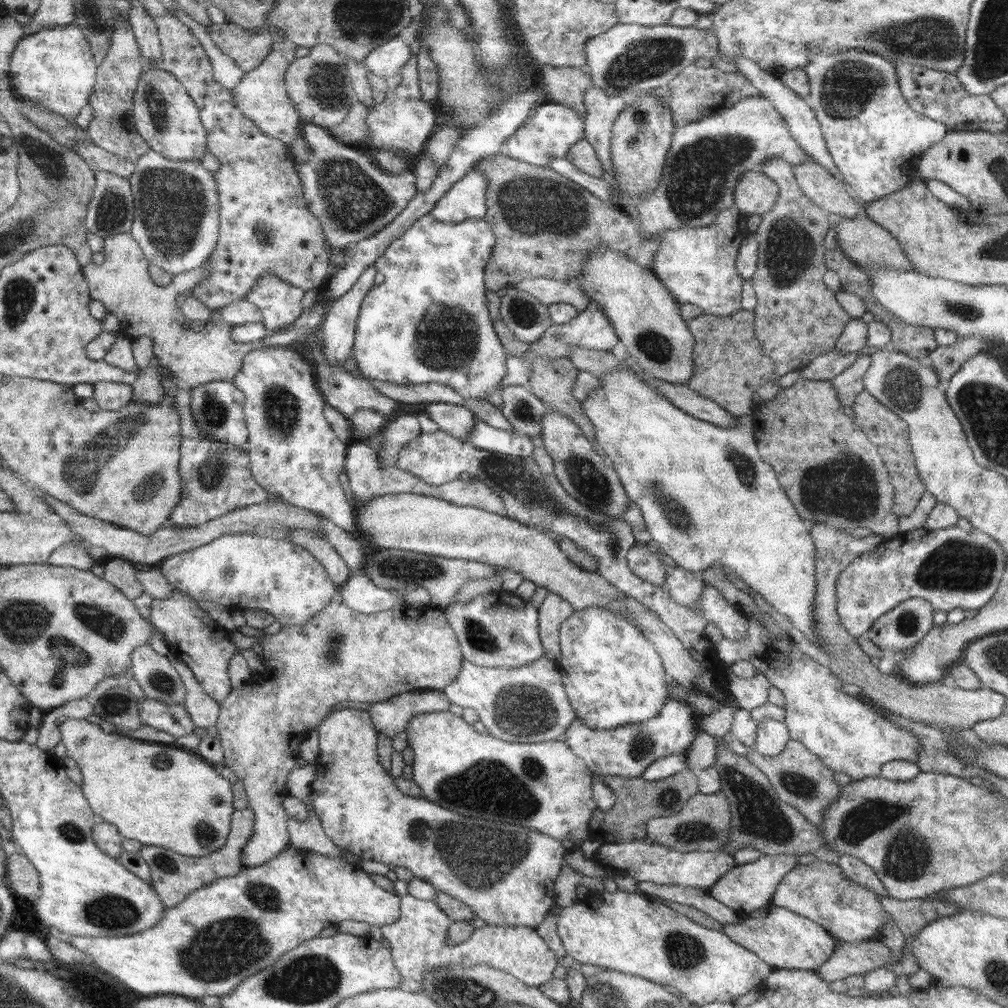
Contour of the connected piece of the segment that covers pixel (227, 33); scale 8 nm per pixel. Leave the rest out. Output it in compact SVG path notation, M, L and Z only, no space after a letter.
M226 21L222 24L210 22L206 30L214 41L214 45L230 56L245 72L250 72L260 66L260 62L272 50L272 36L266 28L250 32L234 22Z

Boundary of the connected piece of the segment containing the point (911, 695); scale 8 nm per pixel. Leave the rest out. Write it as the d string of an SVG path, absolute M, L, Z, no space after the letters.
M807 523L809 534L816 546L816 593L814 593L814 622L816 622L816 634L820 638L820 645L814 645L808 637L798 630L787 632L789 640L795 643L796 650L808 655L819 665L828 667L836 678L842 682L856 685L864 698L868 699L880 710L895 713L904 719L913 722L922 722L926 725L944 727L954 732L970 729L974 724L991 720L1001 716L1004 711L1006 698L989 689L962 689L944 686L941 682L930 685L910 685L900 680L900 677L892 674L882 674L875 662L868 656L857 643L856 638L846 632L837 613L837 596L835 591L836 582L842 570L856 560L858 556L874 550L884 537L871 534L863 538L856 538L848 530L828 525L826 523Z

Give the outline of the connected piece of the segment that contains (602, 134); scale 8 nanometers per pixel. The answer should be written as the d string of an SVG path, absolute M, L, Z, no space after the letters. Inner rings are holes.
M598 87L584 92L584 139L594 147L603 169L614 177L612 171L612 125L627 104L627 96L608 95Z

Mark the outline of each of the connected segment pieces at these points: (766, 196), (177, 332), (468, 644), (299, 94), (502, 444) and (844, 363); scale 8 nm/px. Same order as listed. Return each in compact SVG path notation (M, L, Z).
M760 169L744 172L734 188L735 205L742 214L764 215L778 201L780 187Z
M121 233L112 237L107 237L104 242L104 262L102 264L90 263L81 268L86 283L89 288L91 300L99 300L112 311L118 321L120 321L120 333L131 338L147 337L153 341L153 356L158 358L160 368L166 368L168 376L165 380L170 380L176 384L176 388L186 390L190 393L198 385L212 381L233 382L243 363L243 358L252 350L259 349L250 343L240 343L233 340L232 325L222 320L208 319L207 321L191 321L186 319L181 308L176 303L176 297L186 291L192 292L196 284L208 278L208 270L198 267L190 271L184 271L175 275L166 286L158 286L149 276L149 263L144 253L136 245L130 233Z
M498 590L474 596L470 602L456 601L444 609L444 614L458 637L463 660L476 666L508 669L545 656L539 636L538 610L514 593Z
M329 44L314 45L309 48L308 55L295 58L286 70L284 82L302 122L325 128L344 121L350 106L357 100L344 58Z
M474 414L474 430L468 436L468 443L482 450L498 452L521 458L533 458L534 442L530 437L517 433L514 430L500 430L482 422Z
M864 346L859 352L839 352L839 350L830 350L826 354L814 357L805 367L799 369L800 377L808 380L830 381L837 374L846 370L856 362L856 358L862 355L871 356L880 351L878 346Z

